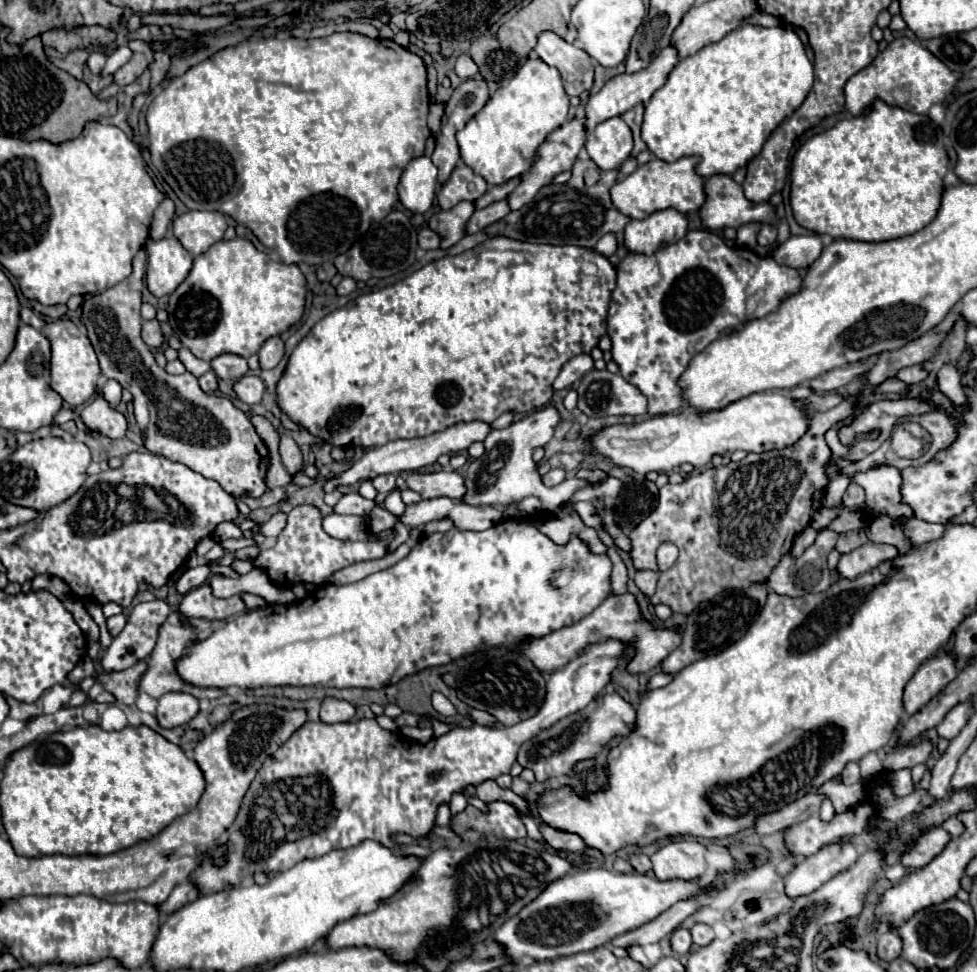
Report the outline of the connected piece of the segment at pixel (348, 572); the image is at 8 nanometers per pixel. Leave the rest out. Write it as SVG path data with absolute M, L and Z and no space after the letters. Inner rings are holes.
M401 544L393 554L387 554L385 558L381 560L369 560L369 562L359 562L359 564L351 564L349 568L343 568L335 574L331 574L325 584L337 584L337 586L343 586L343 584L351 584L351 582L359 582L363 578L367 578L369 574L375 574L379 570L385 570L393 564L397 564L399 560L403 560L407 554L409 554L411 546L409 544Z

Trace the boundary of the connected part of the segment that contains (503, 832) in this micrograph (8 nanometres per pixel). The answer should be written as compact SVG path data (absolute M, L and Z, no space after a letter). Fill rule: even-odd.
M503 800L489 802L487 812L481 812L479 808L467 804L463 812L451 816L449 826L465 844L477 844L491 836L509 840L519 840L527 836L521 814L513 804Z

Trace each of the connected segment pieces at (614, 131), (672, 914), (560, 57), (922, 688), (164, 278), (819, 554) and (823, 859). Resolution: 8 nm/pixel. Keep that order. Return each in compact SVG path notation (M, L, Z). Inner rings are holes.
M609 118L587 134L585 148L601 170L617 170L631 156L631 130L621 118Z
M683 900L681 904L675 904L673 908L665 910L661 916L657 916L657 920L651 920L649 924L643 924L641 928L635 928L627 934L621 934L617 938L611 940L611 946L619 946L619 948L629 948L629 946L645 946L645 944L653 944L659 942L661 938L665 938L667 934L671 934L687 916L691 916L695 912L695 904L697 900Z
M541 32L535 54L549 66L557 68L563 78L565 92L579 96L593 86L593 58L581 48L565 42L555 32Z
M951 654L929 658L909 680L905 688L905 710L915 714L929 700L933 700L951 680L957 678L955 658Z
M177 238L147 240L147 288L153 296L161 298L175 292L177 284L185 280L193 266L193 256L181 246Z
M821 530L815 544L809 546L805 550L805 554L801 558L791 558L791 554L785 554L781 558L781 564L773 570L773 574L767 580L767 586L771 590L775 590L777 594L785 594L785 596L805 596L809 592L823 592L833 584L833 576L827 568L827 554L835 548L837 542L837 534L831 530Z
M833 844L833 848L821 848L817 856L809 856L809 860L797 864L797 868L785 878L785 894L789 898L807 896L851 868L857 858L859 854L853 844L845 844L845 848L837 848L837 844Z

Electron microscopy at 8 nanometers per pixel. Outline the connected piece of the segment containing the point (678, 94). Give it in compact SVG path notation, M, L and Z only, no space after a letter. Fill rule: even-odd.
M743 24L743 26L735 28L735 30L731 30L719 42L709 44L709 46L701 48L697 54L687 56L687 58L683 58L683 60L679 60L675 64L675 68L671 70L667 82L651 96L651 100L645 106L645 116L643 116L643 124L641 124L641 138L647 144L647 148L651 150L651 154L655 154L659 160L665 160L665 162L673 162L673 160L679 160L683 156L699 156L701 160L697 162L695 172L699 176L703 176L703 178L713 176L713 174L733 174L737 168L747 166L749 160L753 156L757 156L757 152L761 152L765 140L769 138L769 132L773 132L773 128L777 128L777 124L781 124L781 120L785 120L785 116L791 116L803 104L803 100L809 94L811 86L813 86L813 64L809 62L809 58L805 54L805 46L799 40L795 30L789 30L789 28L783 28L783 26L763 28L763 26Z

